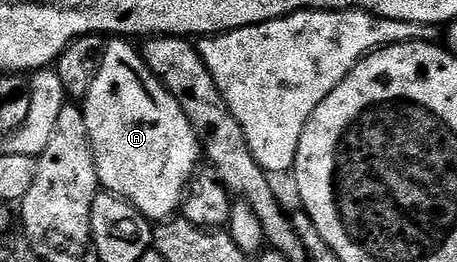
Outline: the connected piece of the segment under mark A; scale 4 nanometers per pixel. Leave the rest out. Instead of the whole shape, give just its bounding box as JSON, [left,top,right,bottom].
[82,38,202,222]

